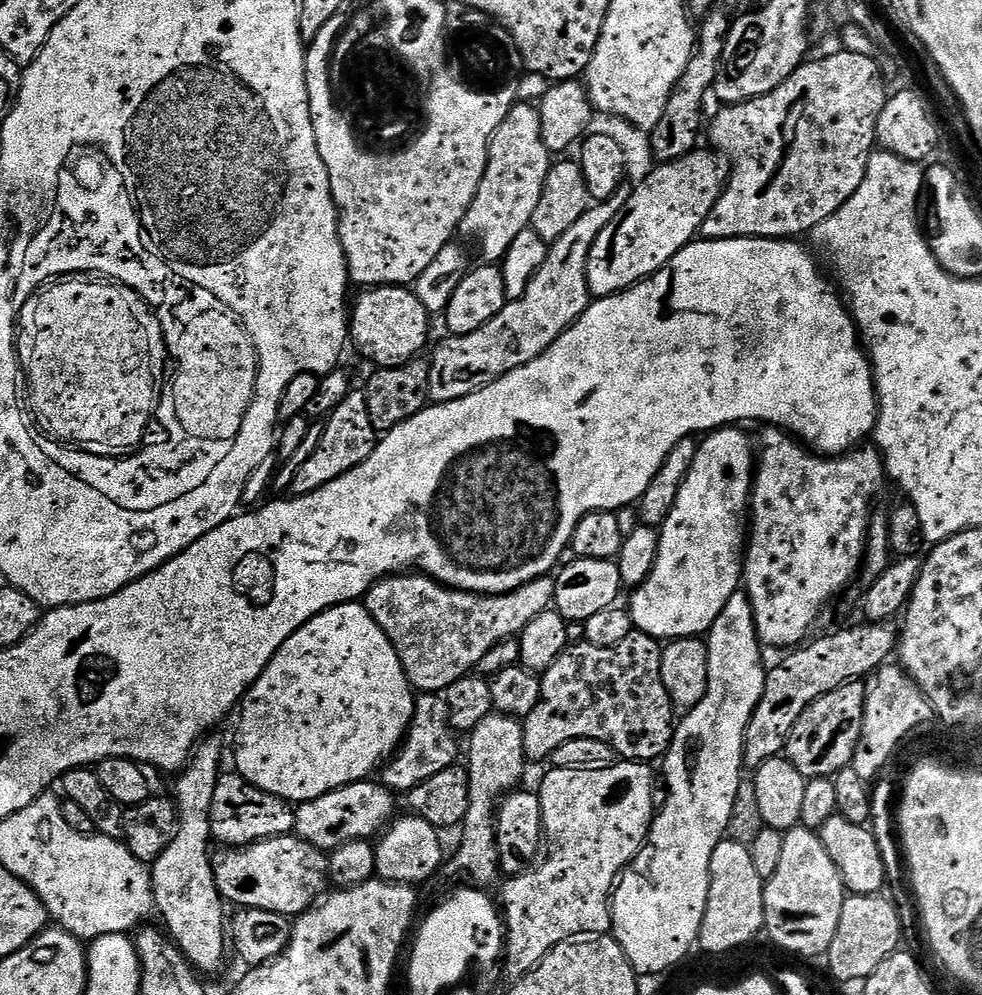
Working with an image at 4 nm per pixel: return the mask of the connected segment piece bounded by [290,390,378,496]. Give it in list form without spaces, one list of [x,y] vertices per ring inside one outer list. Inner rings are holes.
[[[353,390],[342,401],[342,406],[338,406],[338,410],[334,410],[326,417],[325,424],[328,425],[325,426],[320,440],[315,441],[314,454],[298,469],[298,474],[294,474],[291,495],[305,496],[314,490],[322,490],[322,486],[334,482],[334,478],[342,478],[342,474],[366,462],[366,458],[370,458],[370,454],[376,448],[378,433],[374,422],[370,422],[370,410],[366,406],[363,391]]]

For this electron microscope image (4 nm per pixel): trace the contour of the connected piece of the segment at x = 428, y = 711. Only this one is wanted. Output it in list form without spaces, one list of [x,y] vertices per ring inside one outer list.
[[[425,692],[417,695],[416,709],[404,743],[396,750],[395,756],[379,769],[378,780],[393,794],[407,794],[414,790],[426,778],[434,778],[434,774],[442,774],[442,770],[453,767],[456,760],[461,759],[462,744],[458,741],[458,733],[452,726],[452,714],[448,711],[448,702],[443,695]]]

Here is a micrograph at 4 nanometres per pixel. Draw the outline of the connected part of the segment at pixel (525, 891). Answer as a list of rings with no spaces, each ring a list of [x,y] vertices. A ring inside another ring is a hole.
[[[618,762],[606,770],[566,770],[565,768],[549,767],[548,773],[544,776],[544,781],[538,787],[540,805],[542,806],[542,822],[544,823],[544,840],[546,841],[546,852],[548,848],[548,857],[544,864],[537,863],[514,876],[505,879],[504,884],[504,906],[502,902],[502,916],[506,921],[506,947],[503,949],[502,968],[512,975],[512,978],[519,978],[531,972],[533,968],[538,967],[542,958],[554,946],[558,946],[567,940],[574,940],[582,936],[603,936],[612,931],[612,893],[618,883],[618,877],[629,867],[628,863],[640,852],[640,847],[645,847],[648,833],[652,827],[654,819],[654,809],[650,806],[650,786],[654,775],[653,769],[644,762]]]

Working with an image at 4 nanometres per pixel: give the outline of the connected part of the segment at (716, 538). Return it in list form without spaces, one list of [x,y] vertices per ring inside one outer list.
[[[740,426],[717,428],[697,443],[694,466],[690,466],[686,482],[680,484],[678,502],[674,502],[674,510],[670,510],[668,521],[662,526],[654,570],[650,570],[646,582],[631,593],[630,613],[635,631],[645,632],[661,642],[703,637],[714,626],[714,618],[722,614],[722,606],[726,606],[741,587],[746,555],[746,517],[750,512],[752,481],[758,459],[753,437],[751,440],[742,429]]]

